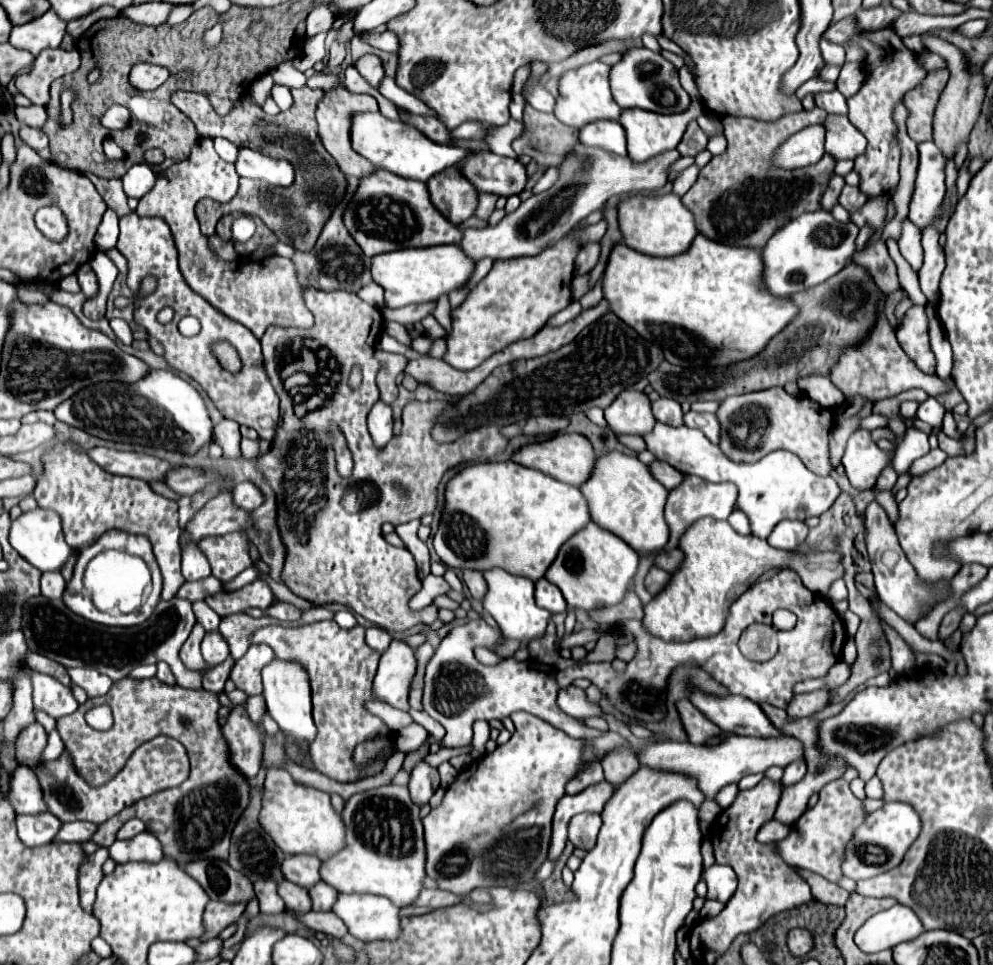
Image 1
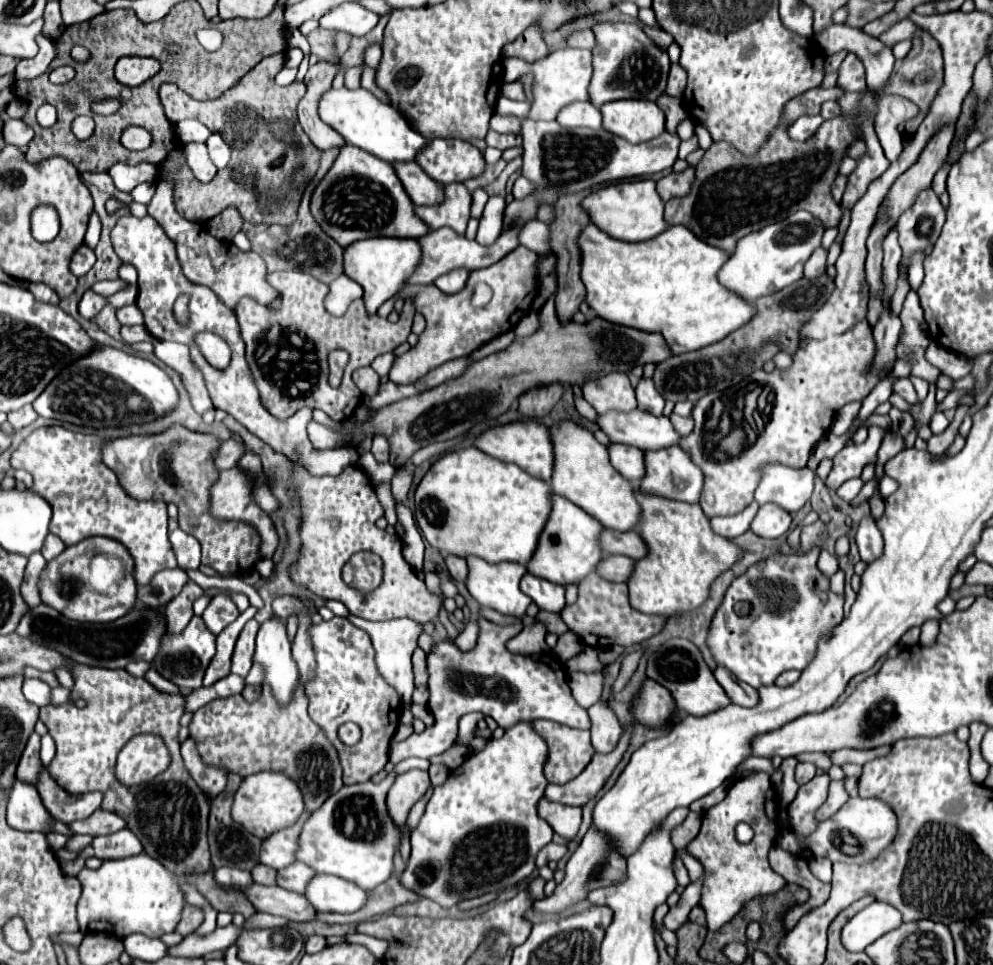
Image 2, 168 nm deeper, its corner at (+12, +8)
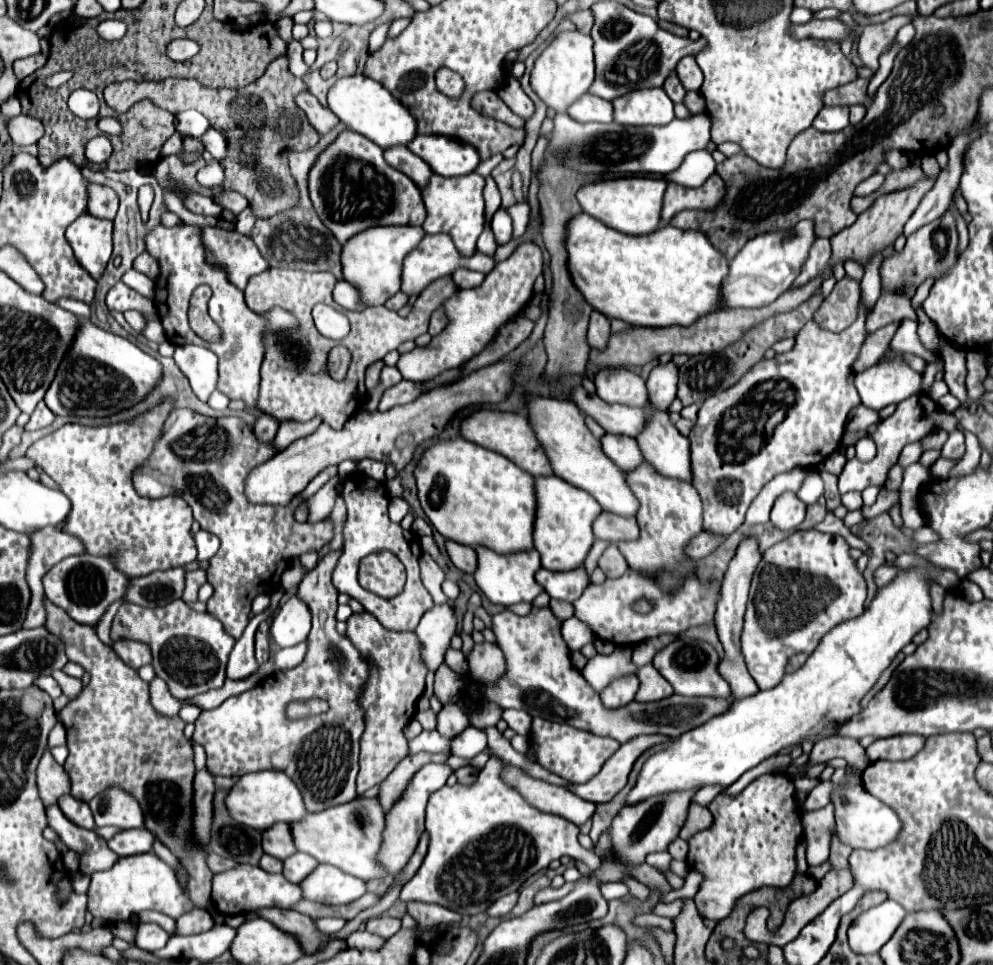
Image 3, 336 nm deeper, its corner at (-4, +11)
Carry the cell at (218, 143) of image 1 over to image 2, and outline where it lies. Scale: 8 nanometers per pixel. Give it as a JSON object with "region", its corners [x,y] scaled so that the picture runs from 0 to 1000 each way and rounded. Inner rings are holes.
{"region":[[[193,123],[181,125],[181,127],[177,130],[177,142],[179,142],[183,148],[191,148],[191,146],[207,148],[209,140],[213,140],[213,138],[209,138],[209,132],[201,130],[199,125],[193,125]]]}

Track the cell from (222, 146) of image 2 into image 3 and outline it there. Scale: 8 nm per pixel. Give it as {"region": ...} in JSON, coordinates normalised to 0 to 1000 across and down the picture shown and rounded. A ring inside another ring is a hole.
{"region":[[[209,133],[209,137],[201,143],[201,147],[203,147],[205,155],[211,158],[218,166],[226,164],[226,160],[228,160],[228,143],[222,137],[218,137],[216,133]]]}

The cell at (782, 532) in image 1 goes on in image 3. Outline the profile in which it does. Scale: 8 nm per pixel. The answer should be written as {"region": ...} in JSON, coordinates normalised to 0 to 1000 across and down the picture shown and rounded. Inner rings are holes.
{"region":[[[790,510],[788,514],[781,516],[775,539],[785,549],[802,549],[808,543],[810,533],[812,522],[800,510]]]}

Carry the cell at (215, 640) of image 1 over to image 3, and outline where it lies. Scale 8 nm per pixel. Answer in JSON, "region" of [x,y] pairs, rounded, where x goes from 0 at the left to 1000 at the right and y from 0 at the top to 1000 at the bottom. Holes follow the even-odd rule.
{"region":[[[175,622],[163,630],[143,630],[123,624],[113,645],[113,663],[141,663],[153,672],[155,698],[169,709],[175,723],[187,725],[222,713],[228,705],[228,686],[236,672],[236,661],[226,655],[222,645],[207,636],[191,632],[185,622]]]}

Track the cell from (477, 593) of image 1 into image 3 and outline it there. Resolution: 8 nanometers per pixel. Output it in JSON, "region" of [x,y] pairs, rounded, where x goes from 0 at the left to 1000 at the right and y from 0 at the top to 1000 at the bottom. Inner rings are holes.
{"region":[[[449,560],[449,572],[451,572],[451,578],[455,580],[455,584],[457,584],[461,591],[465,591],[465,593],[469,593],[469,595],[475,595],[475,593],[479,591],[481,580],[479,580],[477,568]]]}

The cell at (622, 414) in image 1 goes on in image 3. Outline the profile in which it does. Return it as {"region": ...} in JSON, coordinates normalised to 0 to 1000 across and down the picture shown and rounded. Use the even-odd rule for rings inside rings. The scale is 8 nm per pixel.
{"region":[[[608,381],[598,390],[600,408],[608,417],[622,417],[630,421],[647,423],[653,417],[651,396],[647,390],[630,383],[630,381]]]}

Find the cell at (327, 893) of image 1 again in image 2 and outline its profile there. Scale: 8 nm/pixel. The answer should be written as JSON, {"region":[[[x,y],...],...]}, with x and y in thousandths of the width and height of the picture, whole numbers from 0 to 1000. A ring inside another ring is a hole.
{"region":[[[298,892],[292,898],[280,903],[280,917],[284,921],[296,923],[296,925],[306,925],[310,915],[312,915],[312,911],[314,911],[314,907],[318,907],[318,905],[310,896]]]}

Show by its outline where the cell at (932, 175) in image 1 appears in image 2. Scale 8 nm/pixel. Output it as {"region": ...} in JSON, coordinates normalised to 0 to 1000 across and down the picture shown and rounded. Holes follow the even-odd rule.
{"region":[[[939,194],[926,198],[922,210],[914,219],[910,219],[910,223],[906,223],[902,231],[910,266],[916,266],[920,260],[933,258],[937,252],[941,252],[947,244],[951,229],[951,215]]]}

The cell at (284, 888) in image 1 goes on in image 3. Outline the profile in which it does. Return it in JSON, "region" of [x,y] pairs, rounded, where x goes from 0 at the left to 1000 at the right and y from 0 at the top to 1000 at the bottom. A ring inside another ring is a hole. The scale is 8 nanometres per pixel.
{"region":[[[266,885],[264,889],[262,889],[262,899],[264,902],[268,902],[268,904],[284,904],[284,891],[278,891],[276,887],[270,887],[270,885]]]}

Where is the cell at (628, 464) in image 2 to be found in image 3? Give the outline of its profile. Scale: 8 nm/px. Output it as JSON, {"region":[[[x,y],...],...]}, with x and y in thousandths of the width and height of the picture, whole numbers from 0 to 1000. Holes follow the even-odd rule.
{"region":[[[608,450],[604,454],[604,460],[608,464],[608,470],[620,479],[620,483],[628,489],[638,487],[642,481],[649,479],[647,468],[640,460],[638,454],[634,452],[618,452],[618,450]]]}

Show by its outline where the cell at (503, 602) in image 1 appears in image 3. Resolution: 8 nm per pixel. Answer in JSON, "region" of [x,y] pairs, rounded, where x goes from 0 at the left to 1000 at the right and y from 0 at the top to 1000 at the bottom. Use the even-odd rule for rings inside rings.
{"region":[[[477,568],[481,574],[481,589],[477,593],[477,601],[487,618],[506,628],[522,626],[522,624],[536,624],[548,609],[540,605],[538,595],[544,589],[544,574],[536,568],[536,572],[520,572],[516,576],[504,576],[491,568]]]}

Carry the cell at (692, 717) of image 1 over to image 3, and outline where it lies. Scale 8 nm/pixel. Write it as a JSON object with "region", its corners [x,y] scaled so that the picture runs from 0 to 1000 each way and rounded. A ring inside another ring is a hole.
{"region":[[[657,688],[642,692],[640,701],[645,705],[645,713],[640,717],[642,727],[661,727],[661,725],[667,725],[667,723],[673,723],[679,719],[675,707],[671,703],[667,703],[665,696]]]}

